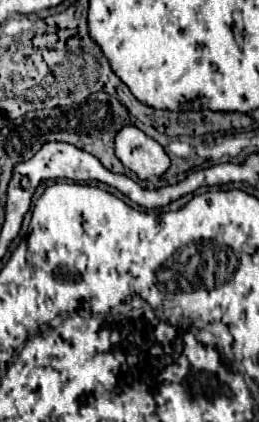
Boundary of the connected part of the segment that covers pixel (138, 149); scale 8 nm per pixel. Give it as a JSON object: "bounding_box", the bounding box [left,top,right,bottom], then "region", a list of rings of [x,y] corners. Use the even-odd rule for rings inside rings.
{"bounding_box":[115,125,169,179],"region":[[[127,125],[117,131],[115,155],[141,179],[159,177],[169,169],[169,157],[165,149],[133,125]]]}

